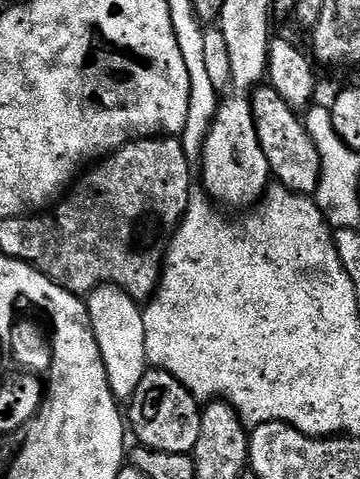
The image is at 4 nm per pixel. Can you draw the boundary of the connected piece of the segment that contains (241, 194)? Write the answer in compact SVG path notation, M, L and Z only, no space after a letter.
M247 96L224 101L219 106L211 132L204 140L203 157L204 185L222 204L255 206L265 196L270 185L270 170L256 134L256 122Z

